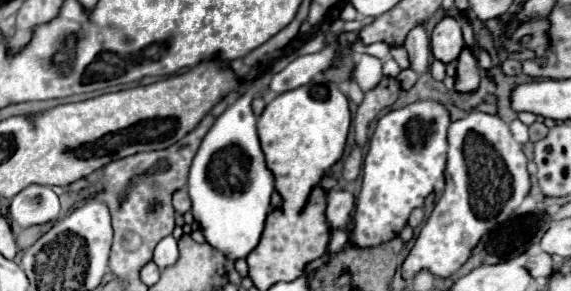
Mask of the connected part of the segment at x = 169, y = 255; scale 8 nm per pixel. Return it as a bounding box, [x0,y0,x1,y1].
[153,236,179,270]

